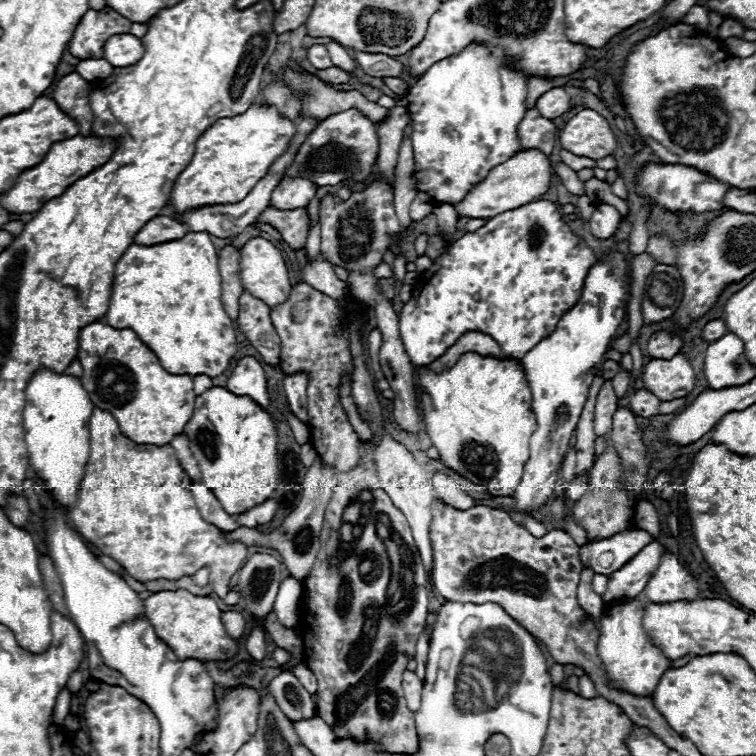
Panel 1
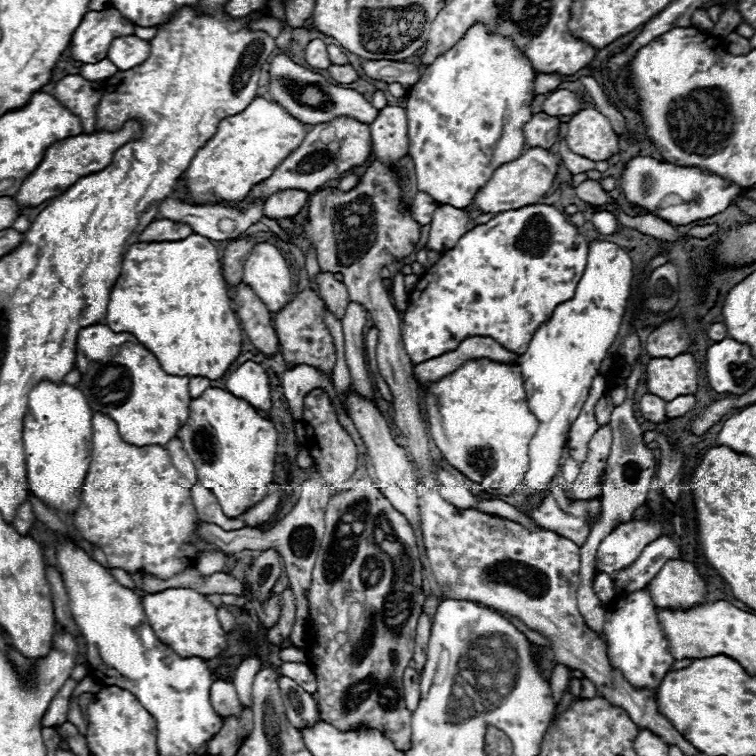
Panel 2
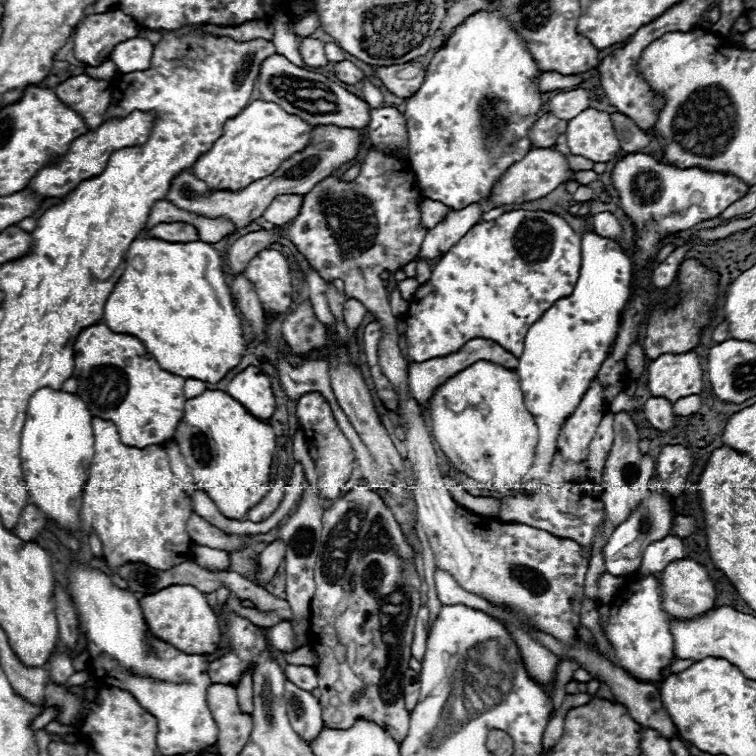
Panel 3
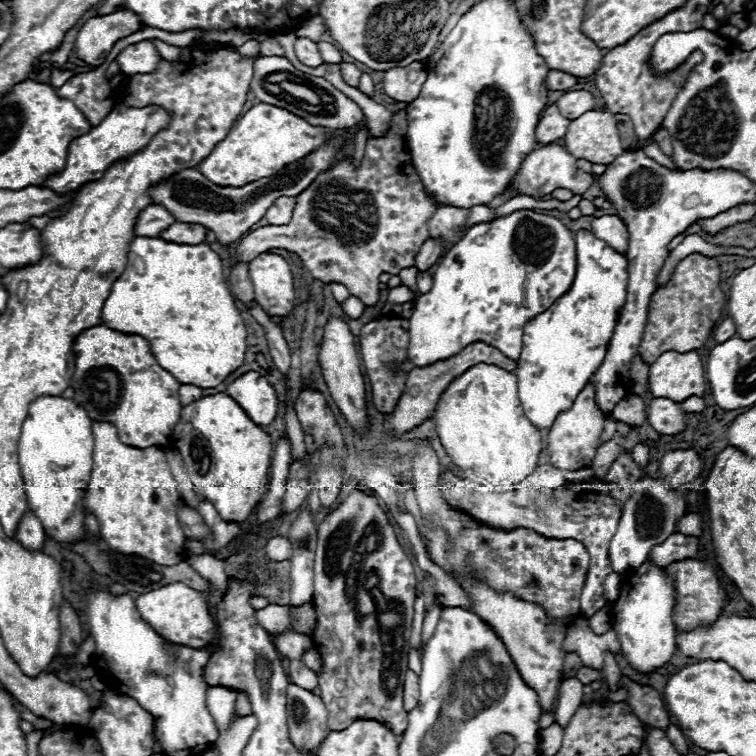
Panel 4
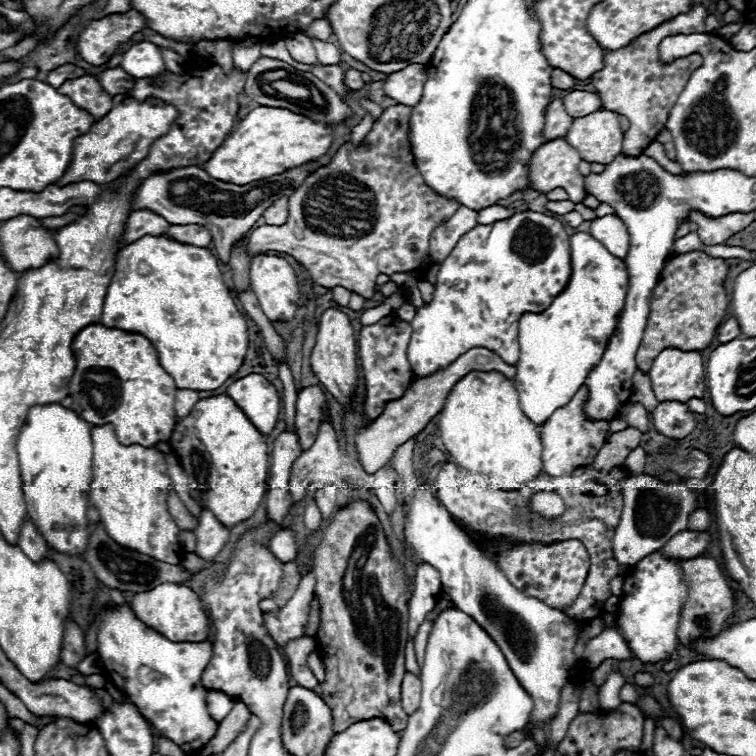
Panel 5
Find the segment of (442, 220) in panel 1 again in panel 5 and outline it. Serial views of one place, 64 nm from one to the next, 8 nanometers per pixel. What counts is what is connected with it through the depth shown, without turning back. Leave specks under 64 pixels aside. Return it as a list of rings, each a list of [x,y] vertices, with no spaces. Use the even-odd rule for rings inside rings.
[[[494,204],[494,206],[484,208],[484,210],[478,212],[478,214],[480,214],[480,216],[478,216],[478,222],[480,222],[480,224],[492,224],[492,222],[506,220],[506,218],[514,216],[516,212],[520,212],[520,208],[504,208],[504,206]]]

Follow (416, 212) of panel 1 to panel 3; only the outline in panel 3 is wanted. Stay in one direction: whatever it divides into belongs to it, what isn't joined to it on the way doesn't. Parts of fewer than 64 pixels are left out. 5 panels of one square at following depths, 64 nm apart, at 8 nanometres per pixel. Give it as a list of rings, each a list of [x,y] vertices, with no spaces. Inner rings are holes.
[[[428,198],[422,200],[422,224],[428,230],[432,230],[438,222],[442,222],[450,212],[452,212],[452,208],[444,206],[442,202],[434,202],[434,200],[428,200]]]

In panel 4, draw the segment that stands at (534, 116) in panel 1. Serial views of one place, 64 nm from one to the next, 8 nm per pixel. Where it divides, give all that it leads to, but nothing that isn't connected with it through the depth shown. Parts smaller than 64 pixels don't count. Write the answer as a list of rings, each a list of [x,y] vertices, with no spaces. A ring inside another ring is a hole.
[[[550,104],[542,118],[540,118],[540,124],[536,128],[536,138],[540,144],[550,144],[550,142],[556,142],[558,138],[564,138],[566,136],[566,130],[568,130],[568,124],[570,120],[564,118],[558,110],[556,104]]]

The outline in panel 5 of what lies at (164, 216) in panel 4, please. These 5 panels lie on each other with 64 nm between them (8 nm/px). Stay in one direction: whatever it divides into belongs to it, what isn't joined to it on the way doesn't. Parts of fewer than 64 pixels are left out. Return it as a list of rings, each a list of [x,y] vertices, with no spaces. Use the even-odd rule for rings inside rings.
[[[148,210],[132,212],[124,226],[122,244],[132,244],[134,240],[142,238],[144,234],[164,234],[168,228],[170,228],[170,224],[154,212],[148,212]]]

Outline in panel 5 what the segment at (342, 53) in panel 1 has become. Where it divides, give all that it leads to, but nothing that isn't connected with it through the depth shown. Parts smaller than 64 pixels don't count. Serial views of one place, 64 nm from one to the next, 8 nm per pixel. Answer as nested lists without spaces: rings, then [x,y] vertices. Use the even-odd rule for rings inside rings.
[[[312,38],[312,46],[316,50],[318,64],[330,66],[330,64],[338,64],[340,62],[340,50],[336,48],[336,44],[332,44],[328,40],[316,40],[316,38]]]

